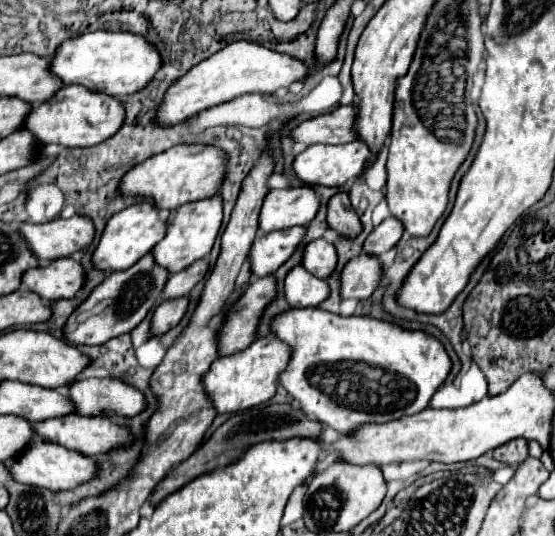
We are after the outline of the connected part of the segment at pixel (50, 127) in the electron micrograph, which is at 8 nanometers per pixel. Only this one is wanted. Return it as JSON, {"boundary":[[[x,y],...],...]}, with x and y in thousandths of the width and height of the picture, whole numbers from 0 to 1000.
{"boundary":[[[119,159],[90,188],[58,203],[47,222],[47,241],[54,241],[76,271],[105,267],[115,274],[169,274],[198,259],[223,233],[223,215],[227,207],[216,185],[159,170],[148,159]]]}

